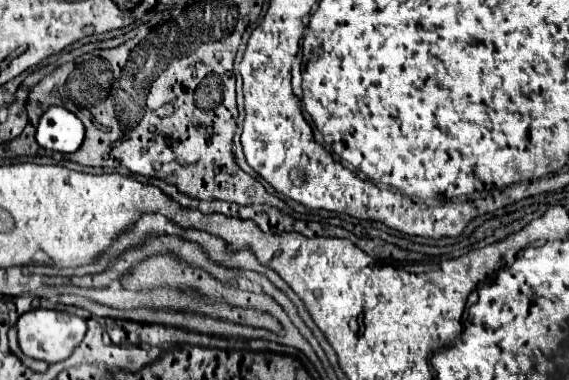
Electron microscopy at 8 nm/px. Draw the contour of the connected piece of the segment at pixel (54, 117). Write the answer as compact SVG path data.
M49 106L39 120L35 138L39 146L67 154L75 152L81 146L85 138L85 126L67 108Z

